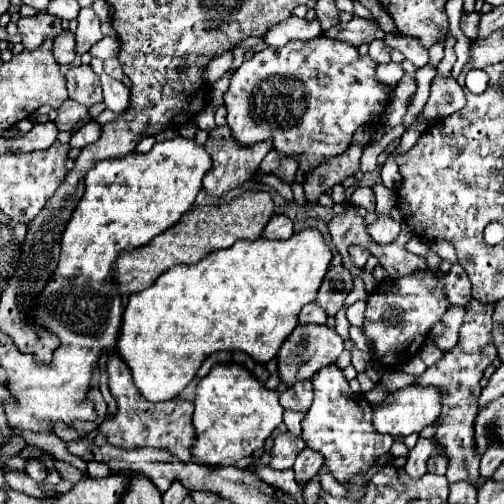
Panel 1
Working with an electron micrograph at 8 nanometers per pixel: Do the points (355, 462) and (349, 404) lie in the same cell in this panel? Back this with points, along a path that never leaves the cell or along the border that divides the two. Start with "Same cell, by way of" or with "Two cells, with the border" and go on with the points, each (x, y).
Same cell, by way of (348, 444)

